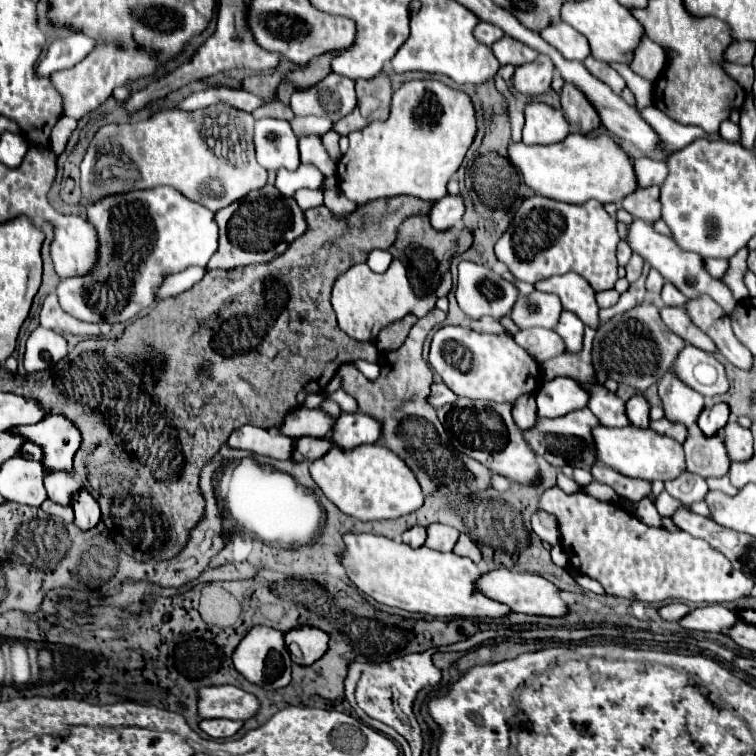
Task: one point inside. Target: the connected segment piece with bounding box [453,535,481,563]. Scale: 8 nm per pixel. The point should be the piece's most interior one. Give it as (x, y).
(466, 547)

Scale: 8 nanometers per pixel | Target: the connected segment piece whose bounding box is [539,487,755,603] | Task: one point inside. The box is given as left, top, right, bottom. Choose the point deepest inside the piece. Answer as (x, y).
(630, 559)

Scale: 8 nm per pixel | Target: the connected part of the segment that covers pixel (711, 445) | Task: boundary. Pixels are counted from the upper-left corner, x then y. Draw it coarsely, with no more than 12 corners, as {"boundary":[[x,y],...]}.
{"boundary":[[691,427],[683,447],[689,473],[723,477],[731,461],[721,435]]}

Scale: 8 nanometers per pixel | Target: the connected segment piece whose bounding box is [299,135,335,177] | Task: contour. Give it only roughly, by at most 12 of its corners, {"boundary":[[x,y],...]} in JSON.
{"boundary":[[301,137],[301,163],[317,165],[325,177],[335,173],[321,137]]}

